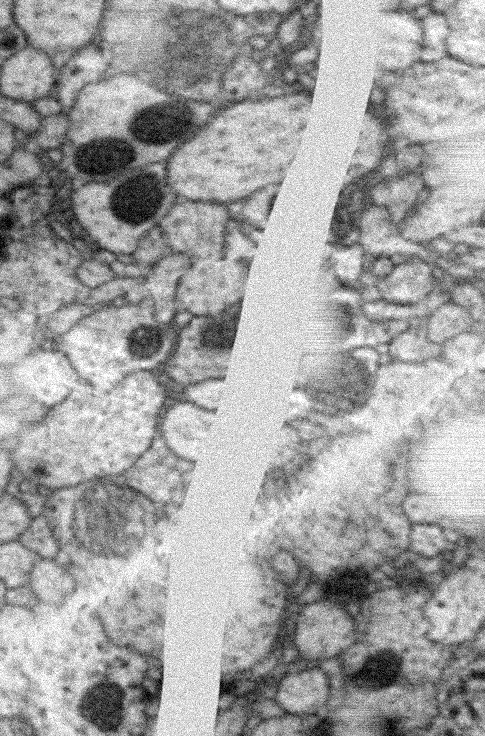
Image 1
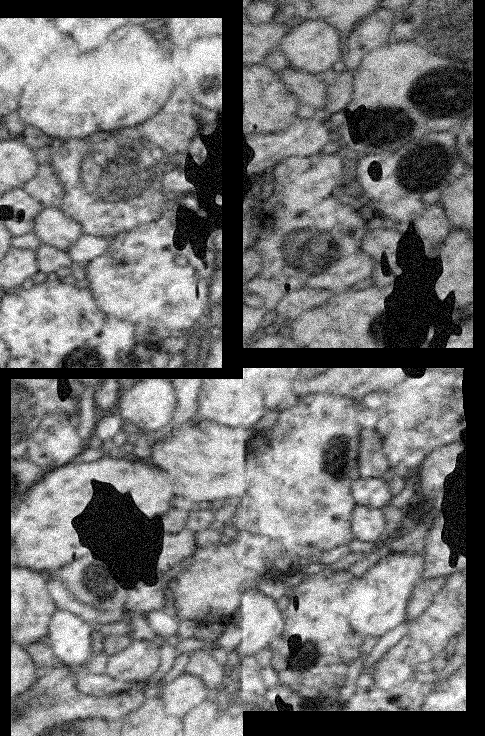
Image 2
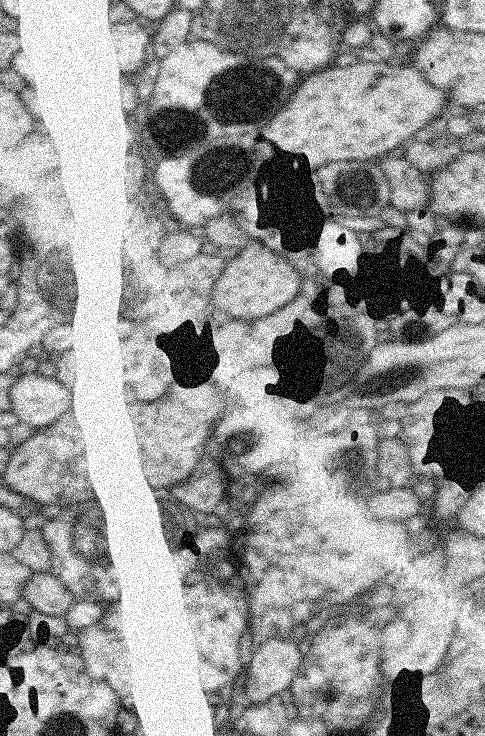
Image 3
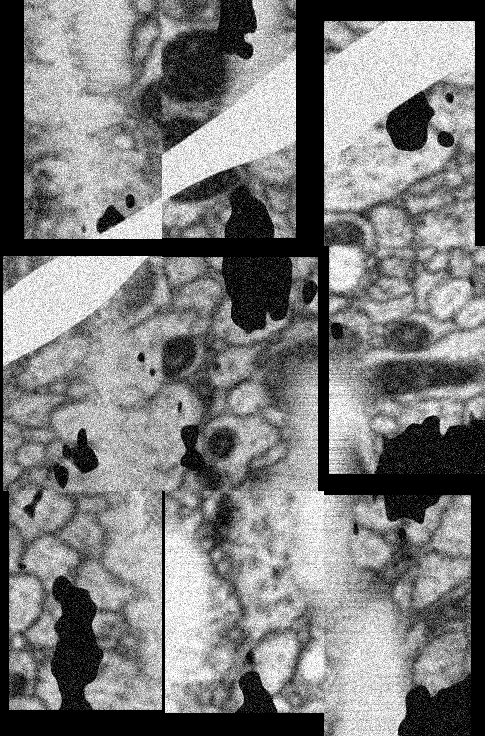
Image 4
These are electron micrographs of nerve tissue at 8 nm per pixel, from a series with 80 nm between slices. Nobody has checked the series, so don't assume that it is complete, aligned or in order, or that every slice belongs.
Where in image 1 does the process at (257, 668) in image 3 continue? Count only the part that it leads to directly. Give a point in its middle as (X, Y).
(322, 629)

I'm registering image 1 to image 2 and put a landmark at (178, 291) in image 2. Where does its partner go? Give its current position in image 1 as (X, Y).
(244, 631)

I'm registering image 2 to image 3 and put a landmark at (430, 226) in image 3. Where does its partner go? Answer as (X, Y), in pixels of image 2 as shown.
(162, 621)

